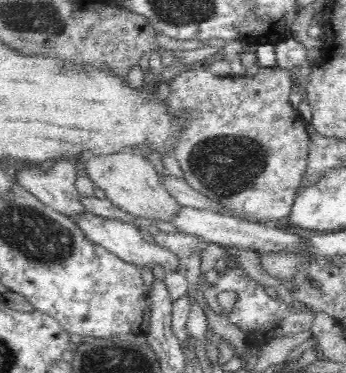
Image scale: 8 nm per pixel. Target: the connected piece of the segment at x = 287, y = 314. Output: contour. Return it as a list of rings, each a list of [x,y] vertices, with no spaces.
[[[234,259],[228,262],[224,270],[213,267],[206,272],[205,280],[211,284],[211,287],[204,291],[205,302],[216,314],[224,314],[218,302],[218,294],[228,290],[236,294],[236,302],[232,310],[226,314],[226,320],[244,332],[245,343],[254,349],[259,349],[271,340],[283,339],[300,332],[311,332],[314,326],[318,312],[302,305],[288,304],[279,294],[277,298],[272,298],[264,291],[264,285],[252,279]]]

